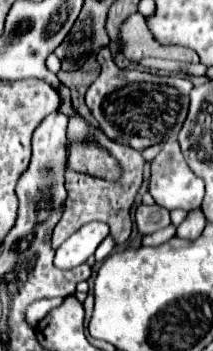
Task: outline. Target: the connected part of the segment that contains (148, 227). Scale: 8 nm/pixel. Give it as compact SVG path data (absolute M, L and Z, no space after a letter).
M139 205L137 213L135 213L135 221L137 221L139 233L143 233L143 235L155 233L155 231L171 225L169 211L159 205Z

